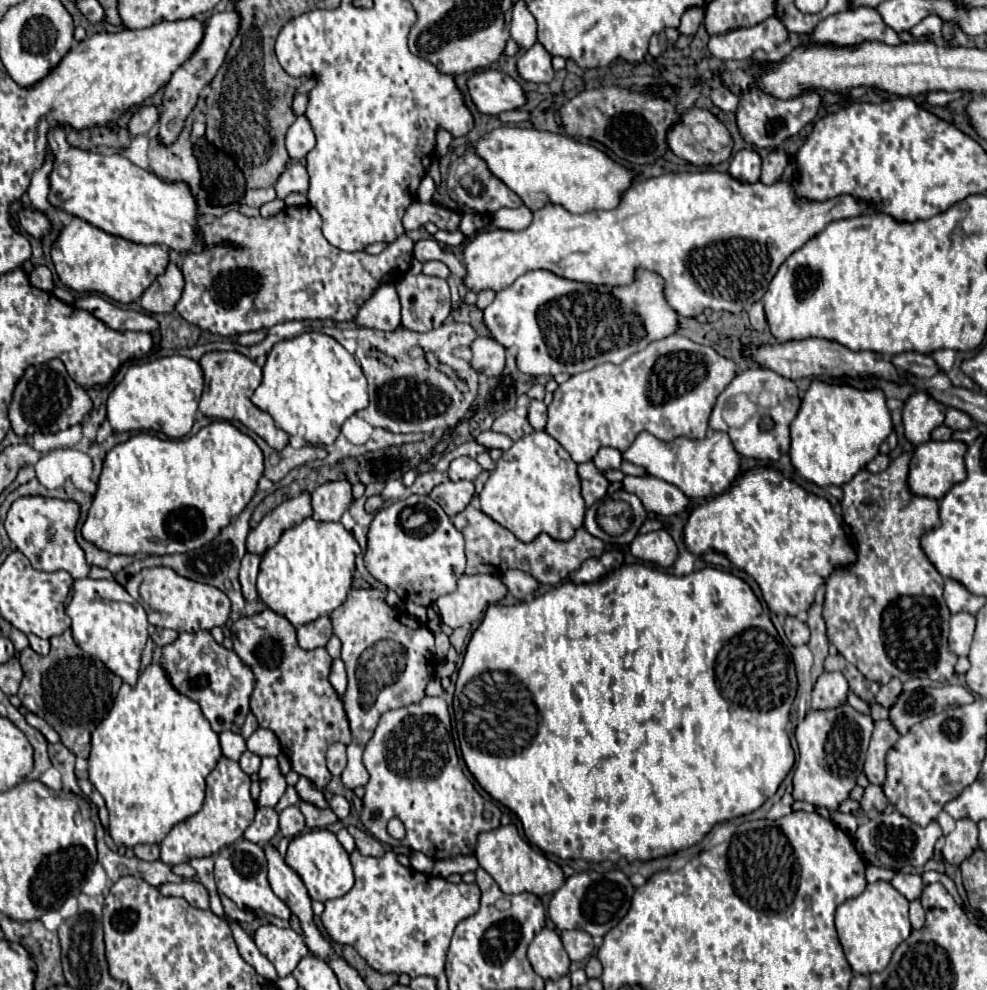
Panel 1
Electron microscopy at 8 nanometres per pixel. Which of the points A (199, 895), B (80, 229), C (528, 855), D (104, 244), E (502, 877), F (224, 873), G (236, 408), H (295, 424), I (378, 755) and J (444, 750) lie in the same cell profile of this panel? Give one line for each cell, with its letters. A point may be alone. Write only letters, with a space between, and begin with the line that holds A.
A
B D
C E
F
G
H
I J

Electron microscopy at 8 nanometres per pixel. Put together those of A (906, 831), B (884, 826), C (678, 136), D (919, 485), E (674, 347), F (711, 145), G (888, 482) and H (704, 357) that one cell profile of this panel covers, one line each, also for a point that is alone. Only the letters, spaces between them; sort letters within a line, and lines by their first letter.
A B
C F
D
E H
G

